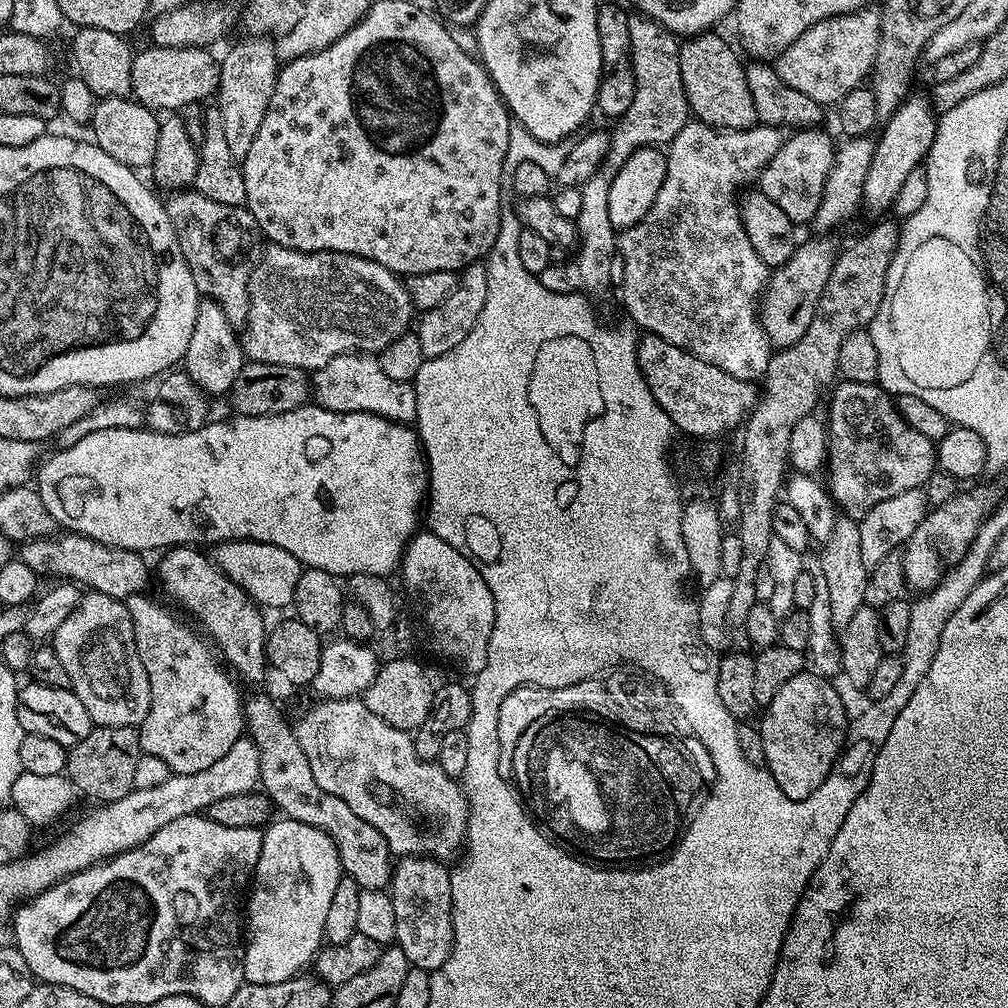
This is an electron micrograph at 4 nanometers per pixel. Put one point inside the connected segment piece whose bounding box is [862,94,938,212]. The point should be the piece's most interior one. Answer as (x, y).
(908, 137)

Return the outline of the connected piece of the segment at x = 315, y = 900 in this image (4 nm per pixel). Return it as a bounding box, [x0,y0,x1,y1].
[244,818,342,984]

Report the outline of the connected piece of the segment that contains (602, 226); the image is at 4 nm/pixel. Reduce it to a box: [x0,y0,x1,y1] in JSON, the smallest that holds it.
[539,14,690,293]

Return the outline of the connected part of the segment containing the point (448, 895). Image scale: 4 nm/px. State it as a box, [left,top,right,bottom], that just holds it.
[390,856,452,973]

